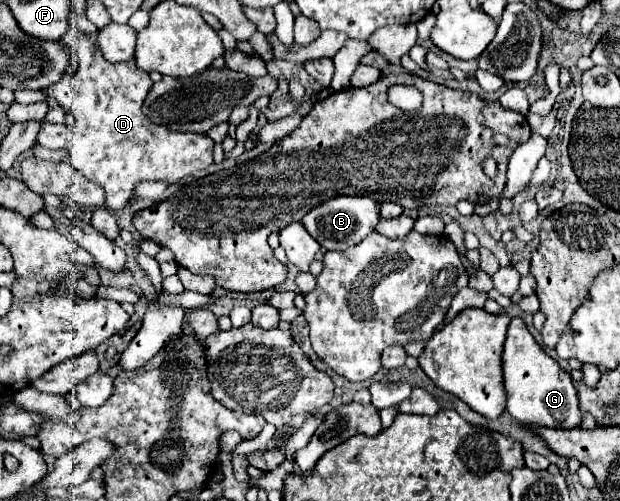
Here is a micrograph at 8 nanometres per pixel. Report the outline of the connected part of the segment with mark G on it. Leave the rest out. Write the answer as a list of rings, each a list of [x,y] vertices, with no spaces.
[[[513,318],[509,324],[503,352],[503,374],[507,412],[517,422],[549,428],[577,428],[581,424],[583,412],[579,408],[579,396],[571,374],[565,374],[563,368],[541,350],[521,318]]]

